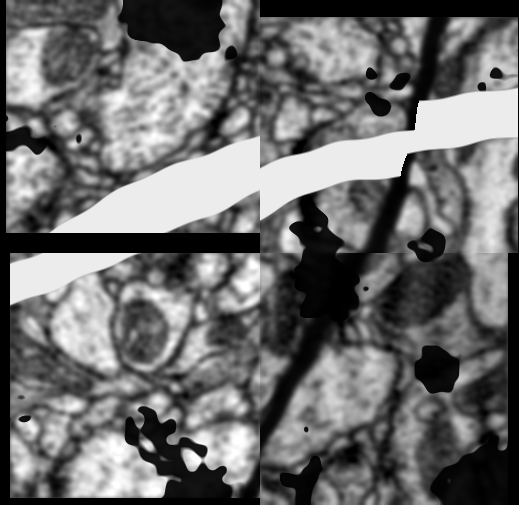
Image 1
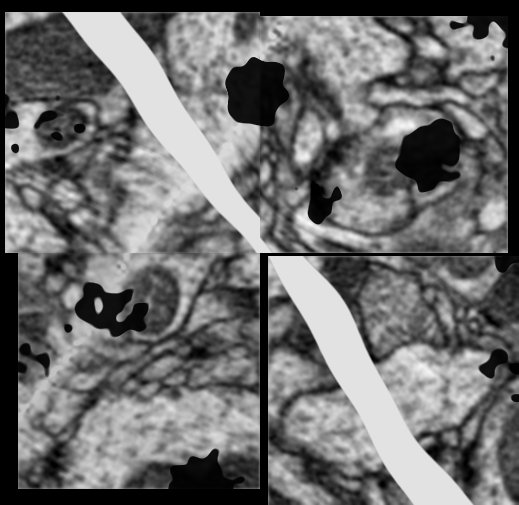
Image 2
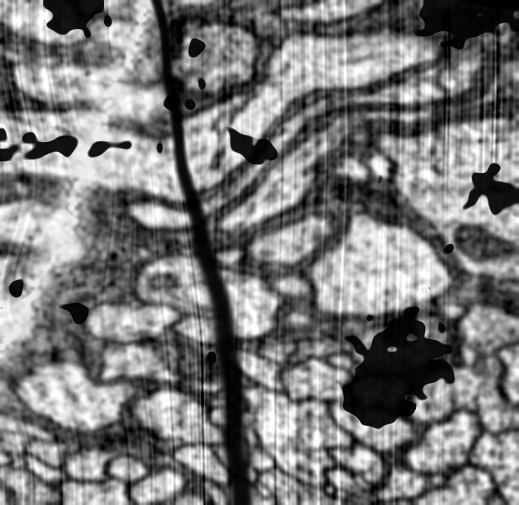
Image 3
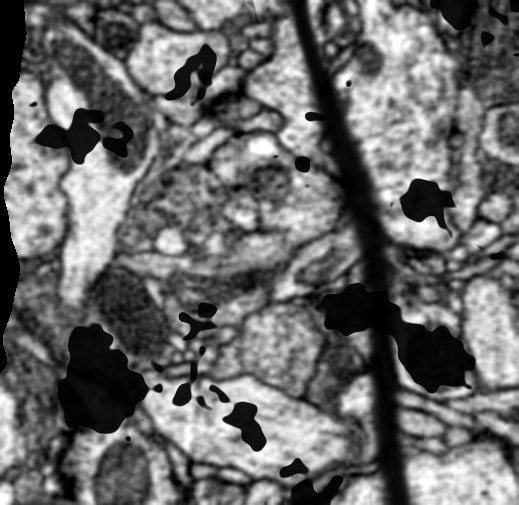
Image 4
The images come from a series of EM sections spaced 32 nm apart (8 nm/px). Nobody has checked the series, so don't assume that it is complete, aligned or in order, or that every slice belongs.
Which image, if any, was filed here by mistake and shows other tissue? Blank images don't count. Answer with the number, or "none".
3

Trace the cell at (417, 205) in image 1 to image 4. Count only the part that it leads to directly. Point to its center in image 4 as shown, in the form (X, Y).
(168, 241)

